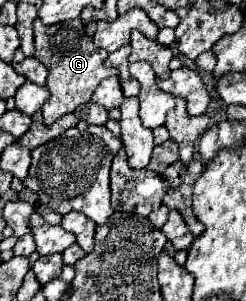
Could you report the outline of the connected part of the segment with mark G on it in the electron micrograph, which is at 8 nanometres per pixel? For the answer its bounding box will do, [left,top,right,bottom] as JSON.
[33,19,116,125]

